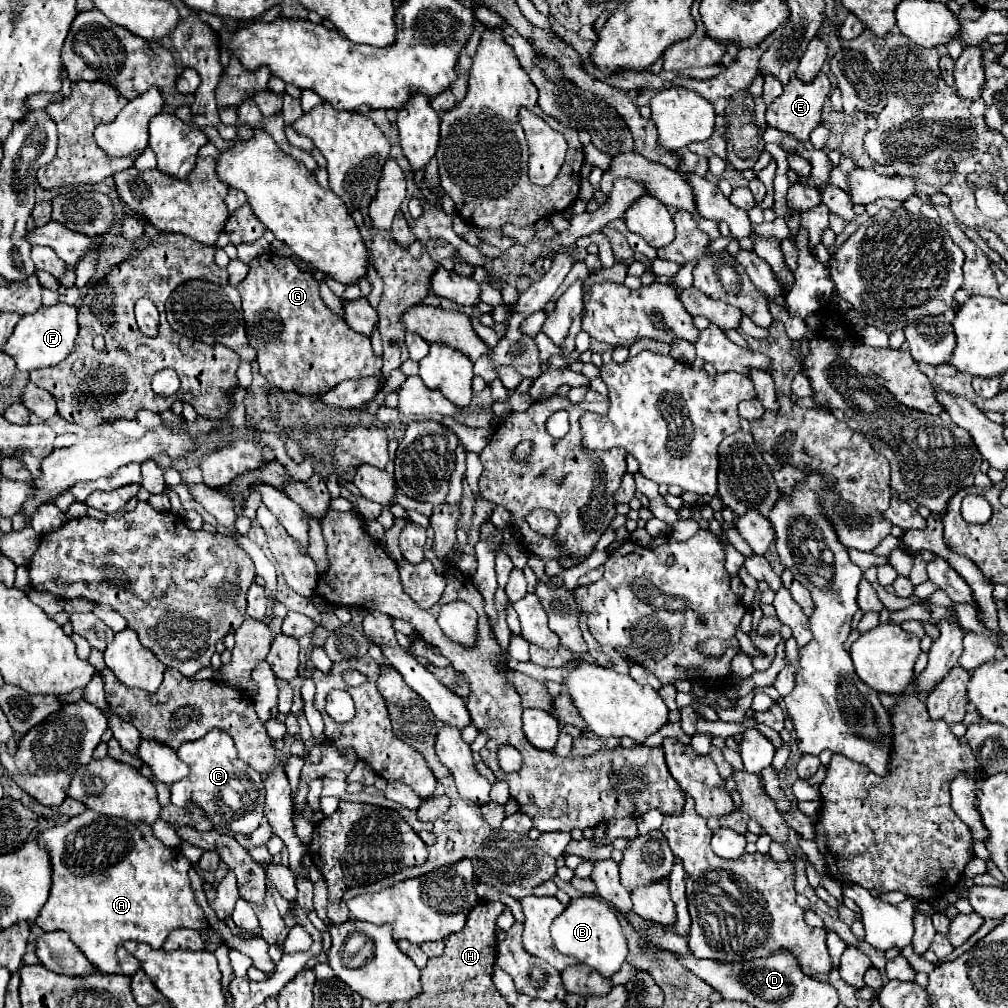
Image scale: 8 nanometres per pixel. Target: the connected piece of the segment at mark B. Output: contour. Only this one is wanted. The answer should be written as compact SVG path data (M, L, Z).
M581 896L571 900L571 904L553 920L551 926L551 938L555 942L555 948L561 954L573 956L579 962L591 966L601 976L613 976L627 956L627 942L621 930L621 924L611 910L611 906L595 896Z

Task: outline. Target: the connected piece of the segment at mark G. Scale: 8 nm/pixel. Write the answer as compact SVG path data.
M263 254L251 260L249 274L237 286L243 298L243 316L249 344L257 350L257 364L261 374L269 380L269 384L281 390L293 390L299 394L319 394L325 392L347 378L363 378L375 376L381 372L381 356L377 356L371 348L371 340L365 334L357 334L351 330L343 318L331 312L321 296L319 282L311 272L299 270L291 258L283 258L277 254Z

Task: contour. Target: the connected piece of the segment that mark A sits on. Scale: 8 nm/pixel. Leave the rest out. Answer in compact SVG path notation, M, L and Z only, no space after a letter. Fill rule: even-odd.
M85 810L83 814L69 818L65 824L41 830L37 842L43 850L47 850L53 862L53 886L35 924L45 932L67 932L87 960L105 974L135 974L139 962L125 950L125 942L129 940L161 948L169 932L175 928L203 930L207 926L207 920L191 892L187 876L191 862L179 850L167 848L153 834L149 824L133 826L125 818Z

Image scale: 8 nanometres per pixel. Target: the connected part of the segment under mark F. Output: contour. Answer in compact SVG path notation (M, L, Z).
M63 302L55 306L41 306L37 312L25 314L17 322L11 338L5 344L5 352L15 360L19 370L31 372L37 368L49 368L49 366L57 366L73 352L77 334L79 334L79 322L77 322L75 306Z

